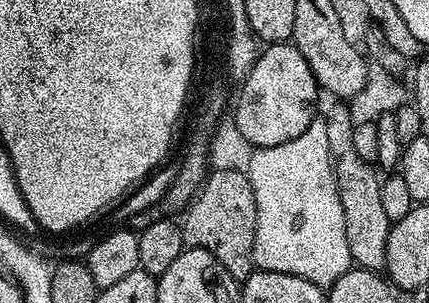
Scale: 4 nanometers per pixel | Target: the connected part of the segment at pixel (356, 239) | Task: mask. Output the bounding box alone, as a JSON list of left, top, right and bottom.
[321,100,392,272]

